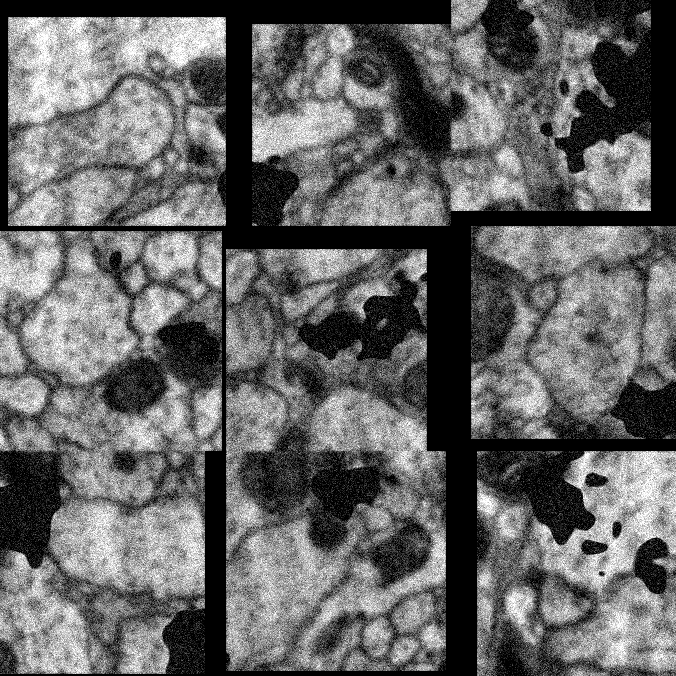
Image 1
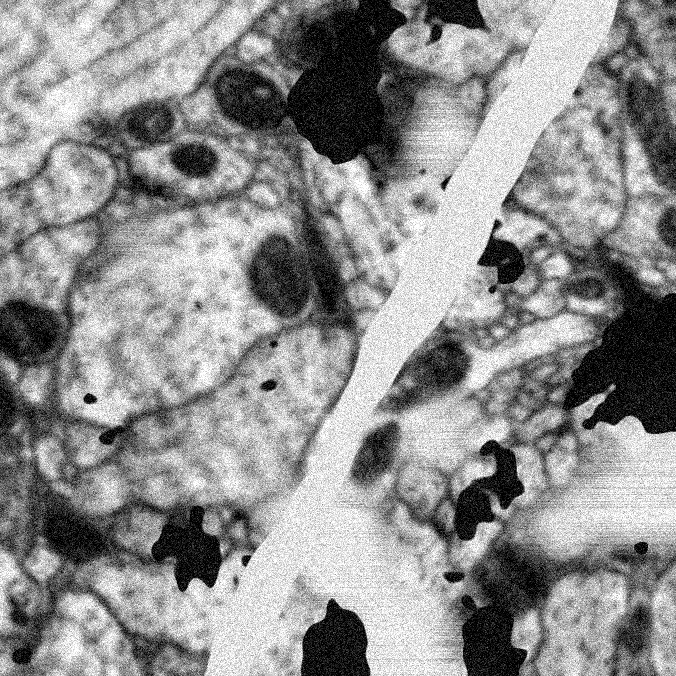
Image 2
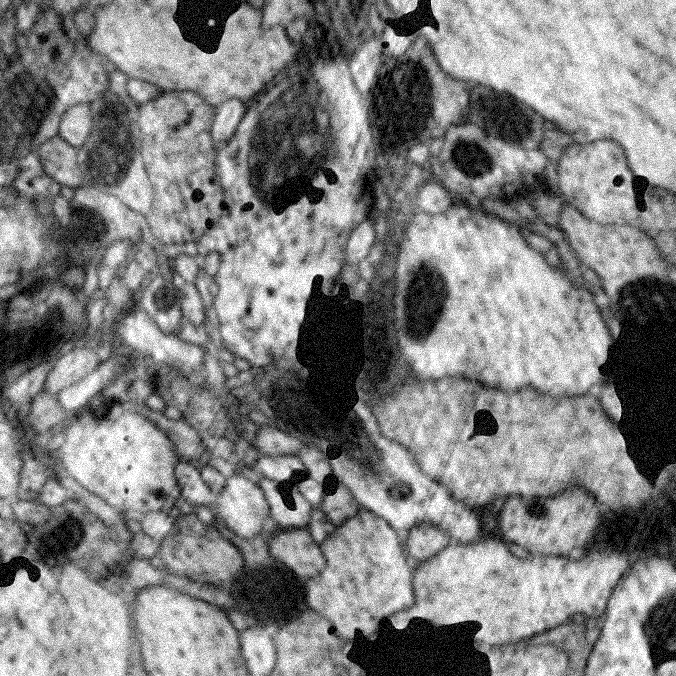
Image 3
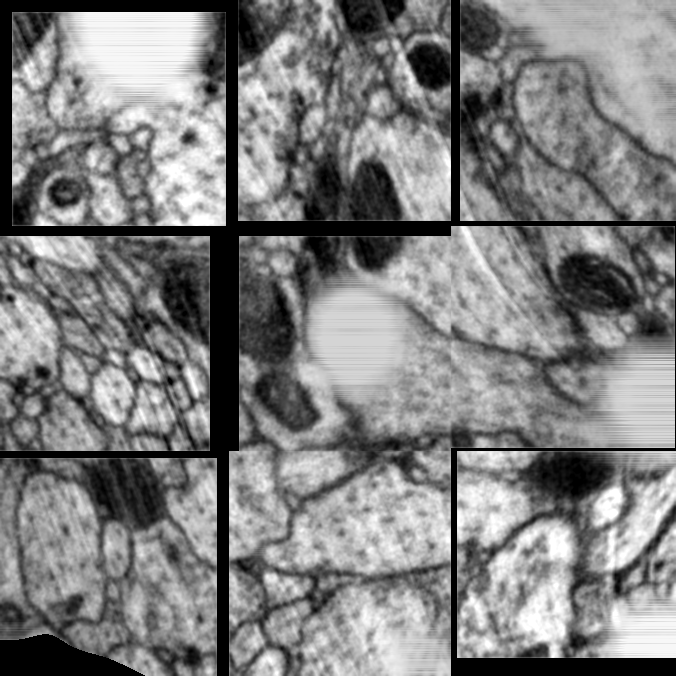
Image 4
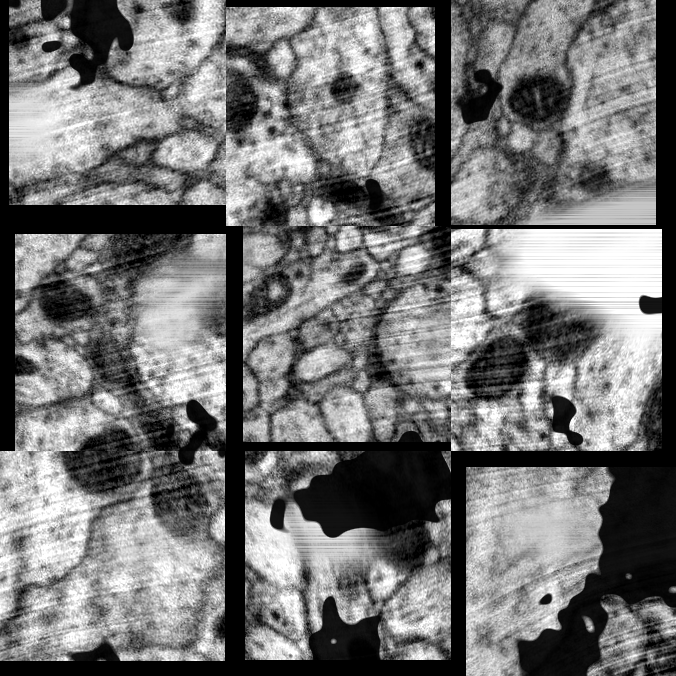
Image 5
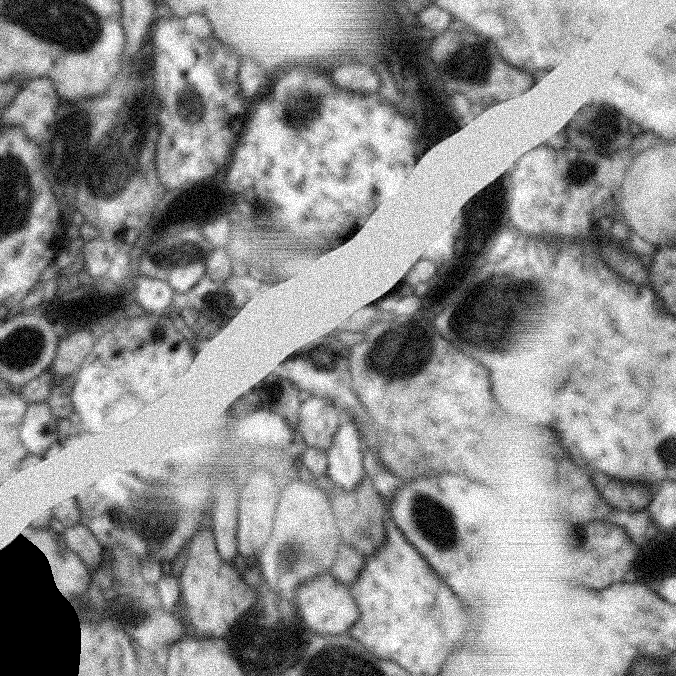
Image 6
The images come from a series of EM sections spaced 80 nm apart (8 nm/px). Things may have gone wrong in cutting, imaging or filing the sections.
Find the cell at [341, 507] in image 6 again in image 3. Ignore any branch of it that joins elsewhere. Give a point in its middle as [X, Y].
[341, 504]

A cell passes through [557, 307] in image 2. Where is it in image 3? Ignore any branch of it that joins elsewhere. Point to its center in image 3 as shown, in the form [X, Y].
[193, 304]

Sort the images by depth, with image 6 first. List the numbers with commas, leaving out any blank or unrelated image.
6, 5, 1, 2, 4, 3

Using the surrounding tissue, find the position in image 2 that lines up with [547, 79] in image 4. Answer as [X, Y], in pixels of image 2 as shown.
[84, 159]

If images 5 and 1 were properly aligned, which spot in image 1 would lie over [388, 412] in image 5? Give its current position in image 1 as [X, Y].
[244, 283]

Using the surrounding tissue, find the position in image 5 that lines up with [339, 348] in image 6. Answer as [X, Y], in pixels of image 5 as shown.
[263, 281]

